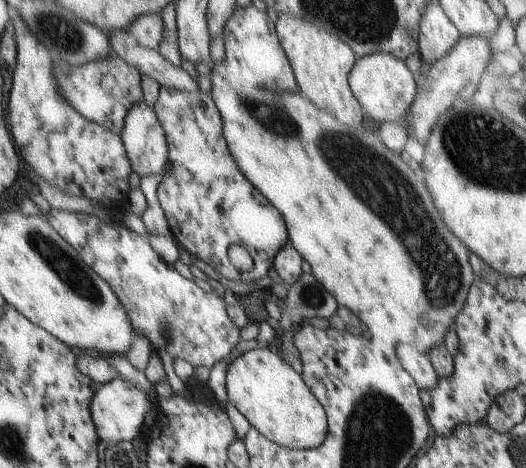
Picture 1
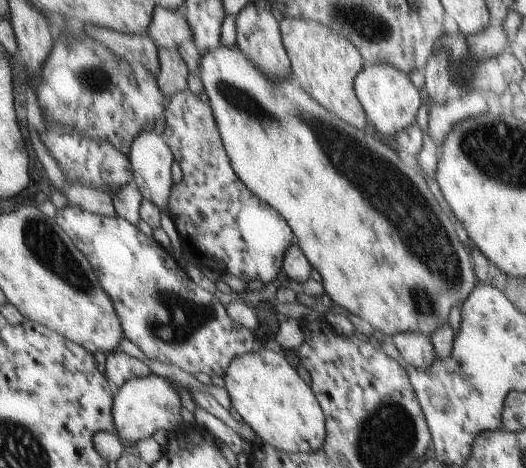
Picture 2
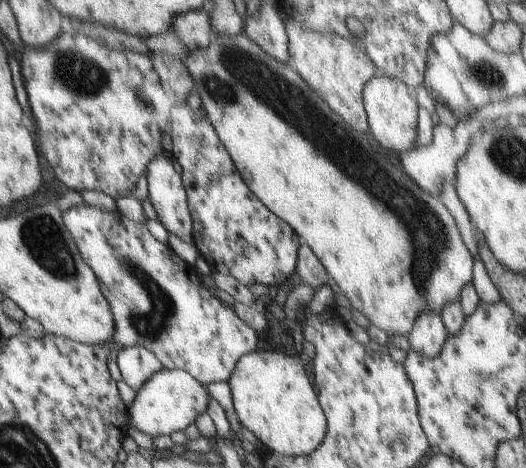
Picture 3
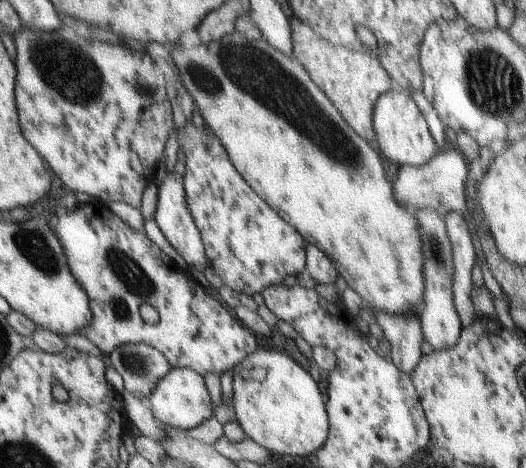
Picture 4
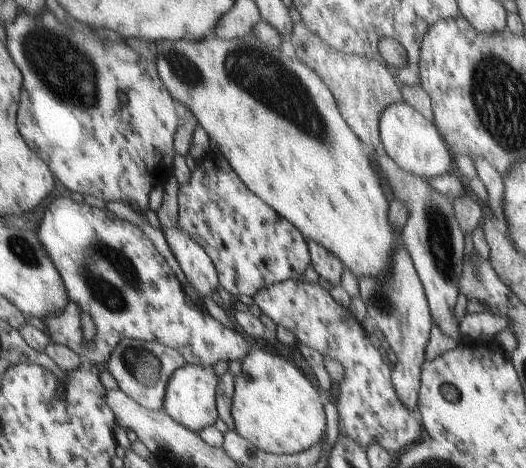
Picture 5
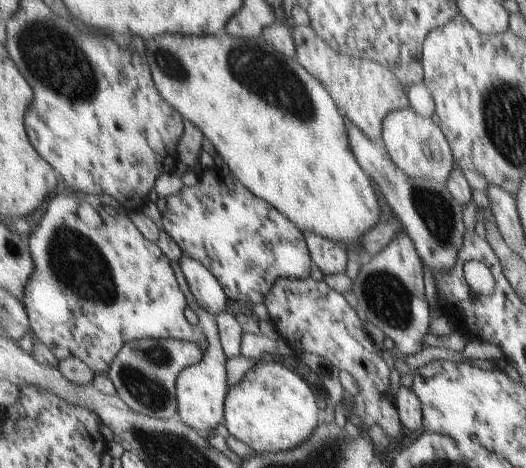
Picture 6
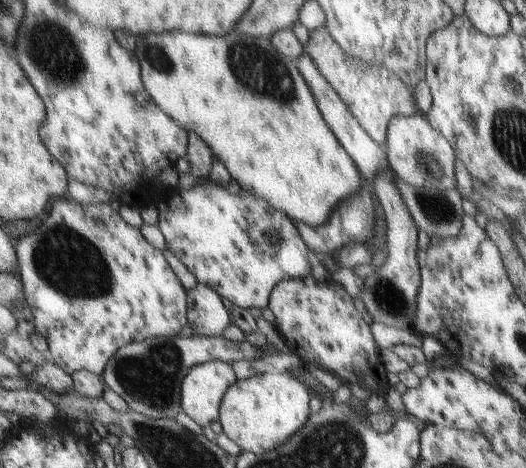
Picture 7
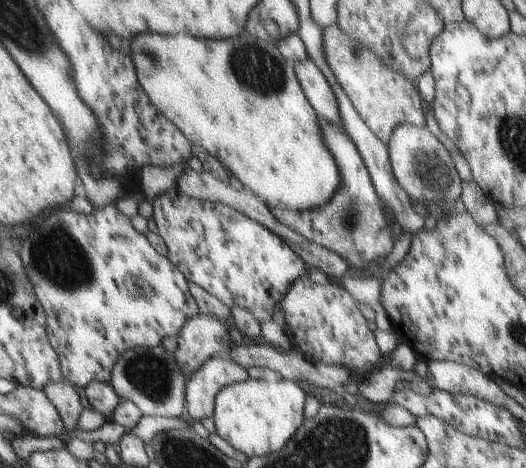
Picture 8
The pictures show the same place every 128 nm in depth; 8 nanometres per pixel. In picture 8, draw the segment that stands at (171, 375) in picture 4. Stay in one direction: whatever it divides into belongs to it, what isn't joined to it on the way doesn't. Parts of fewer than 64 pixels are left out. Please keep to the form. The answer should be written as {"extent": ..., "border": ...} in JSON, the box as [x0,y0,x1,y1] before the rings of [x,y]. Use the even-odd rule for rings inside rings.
{"extent":[185,354,248,421],"border":[[[223,354],[212,357],[185,382],[185,405],[188,414],[195,421],[212,417],[218,394],[227,386],[248,379],[248,370],[241,363]]]}

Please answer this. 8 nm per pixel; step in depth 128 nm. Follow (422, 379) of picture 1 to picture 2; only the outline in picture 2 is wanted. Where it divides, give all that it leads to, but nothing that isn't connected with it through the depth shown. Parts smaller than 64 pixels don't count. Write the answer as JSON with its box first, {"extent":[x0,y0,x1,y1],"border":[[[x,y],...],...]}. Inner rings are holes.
{"extent":[393,332,437,371],"border":[[[422,332],[397,333],[393,340],[404,362],[416,370],[428,371],[437,358],[430,335],[426,336]]]}

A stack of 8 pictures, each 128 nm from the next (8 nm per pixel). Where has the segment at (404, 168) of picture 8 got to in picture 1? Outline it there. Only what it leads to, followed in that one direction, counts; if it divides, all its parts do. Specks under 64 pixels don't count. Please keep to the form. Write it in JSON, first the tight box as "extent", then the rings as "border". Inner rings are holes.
{"extent":[348,52,415,124],"border":[[[376,52],[376,54],[368,54],[367,57],[362,56],[362,58],[358,56],[352,66],[352,72],[348,74],[348,82],[356,100],[364,108],[364,112],[380,124],[404,120],[404,112],[408,110],[408,106],[412,108],[415,102],[414,74],[410,76],[410,70],[406,68],[402,59],[387,52]]]}

